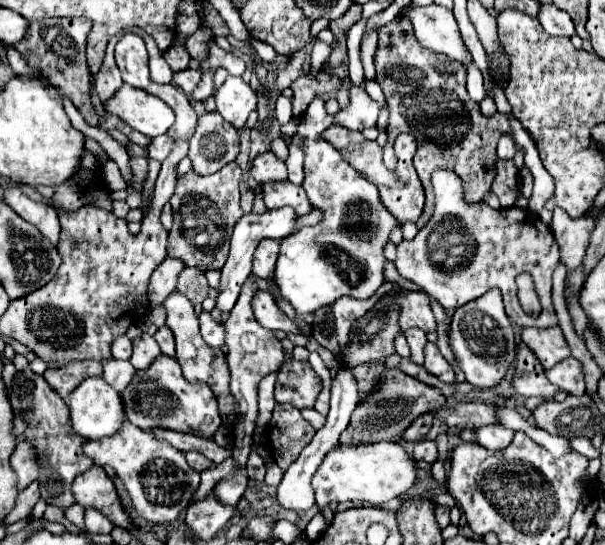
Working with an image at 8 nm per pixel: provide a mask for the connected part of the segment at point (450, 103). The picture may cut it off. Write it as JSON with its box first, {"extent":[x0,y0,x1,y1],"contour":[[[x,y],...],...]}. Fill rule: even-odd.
{"extent":[374,17,510,227],"contour":[[[396,17],[392,23],[380,27],[378,35],[380,35],[380,41],[378,41],[378,49],[376,49],[376,55],[374,55],[376,81],[384,89],[386,103],[390,107],[390,119],[388,119],[388,127],[386,127],[386,133],[388,133],[386,153],[388,153],[388,159],[390,159],[390,147],[394,145],[394,139],[400,133],[412,133],[416,137],[416,141],[418,141],[418,149],[416,149],[416,155],[414,155],[414,167],[416,167],[418,177],[420,177],[420,181],[424,185],[424,191],[426,191],[426,205],[424,205],[424,211],[422,211],[416,225],[422,227],[422,223],[426,223],[426,219],[430,219],[430,215],[434,211],[434,191],[432,191],[432,185],[430,185],[430,173],[436,167],[452,167],[464,179],[468,199],[470,201],[480,201],[482,195],[490,189],[492,179],[494,179],[494,163],[498,159],[496,157],[496,143],[498,143],[502,133],[510,131],[510,125],[508,125],[508,117],[502,115],[502,113],[498,113],[492,119],[482,117],[478,103],[474,103],[468,97],[466,85],[462,83],[462,79],[460,79],[458,85],[452,85],[452,89],[448,89],[448,87],[444,87],[444,89],[438,87],[436,91],[432,89],[432,69],[434,69],[432,67],[434,65],[432,57],[446,57],[446,55],[434,53],[434,51],[422,47],[418,43],[416,35],[414,35],[410,19]]]}

